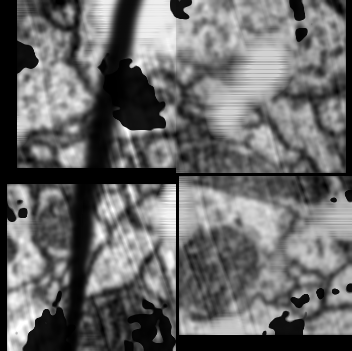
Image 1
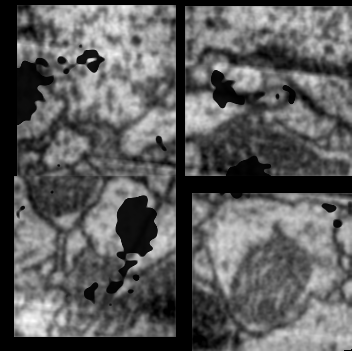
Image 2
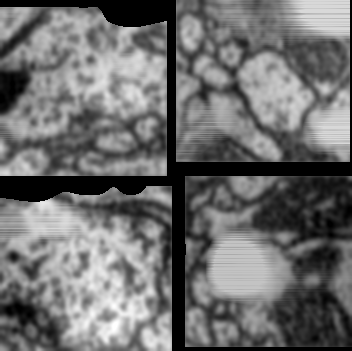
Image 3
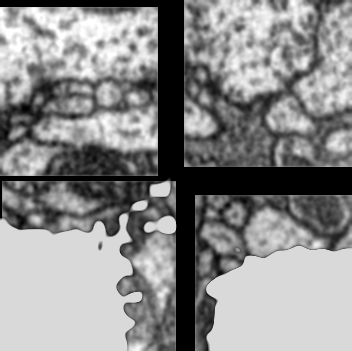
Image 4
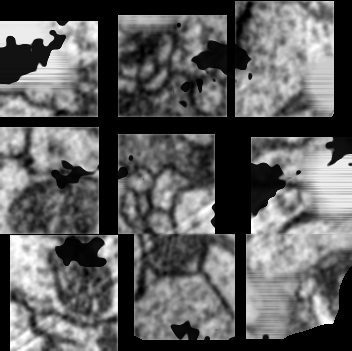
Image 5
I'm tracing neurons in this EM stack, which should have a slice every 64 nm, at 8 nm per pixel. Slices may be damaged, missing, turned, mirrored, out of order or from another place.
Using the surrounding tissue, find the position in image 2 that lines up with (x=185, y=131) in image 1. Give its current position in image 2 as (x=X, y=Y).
(x=221, y=119)

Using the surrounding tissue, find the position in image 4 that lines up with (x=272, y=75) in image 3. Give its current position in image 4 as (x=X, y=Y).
(x=274, y=233)

